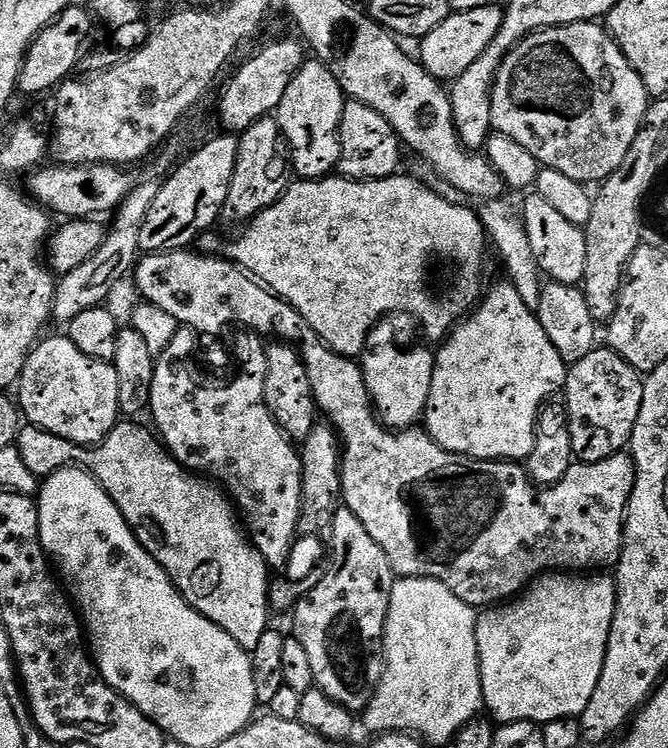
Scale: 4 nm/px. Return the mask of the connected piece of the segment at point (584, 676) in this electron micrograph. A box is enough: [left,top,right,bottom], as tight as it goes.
[476,572,616,726]

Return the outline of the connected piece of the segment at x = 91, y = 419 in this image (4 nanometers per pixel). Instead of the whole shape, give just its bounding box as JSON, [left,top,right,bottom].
[18,334,121,446]

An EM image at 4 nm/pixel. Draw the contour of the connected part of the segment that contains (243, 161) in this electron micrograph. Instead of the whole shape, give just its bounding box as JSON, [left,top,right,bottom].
[220,116,290,222]

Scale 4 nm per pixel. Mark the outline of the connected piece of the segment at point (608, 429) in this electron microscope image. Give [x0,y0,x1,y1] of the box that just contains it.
[562,346,643,464]

